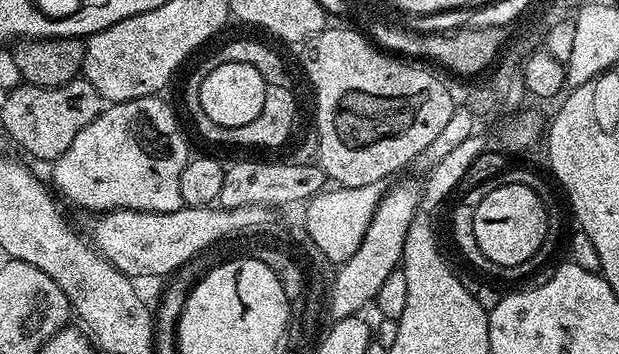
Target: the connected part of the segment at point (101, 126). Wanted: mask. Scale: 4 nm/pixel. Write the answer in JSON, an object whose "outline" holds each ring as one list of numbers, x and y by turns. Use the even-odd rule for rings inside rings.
{"outline":[[159,95,143,96,121,104,109,103,90,126,78,130,78,138,70,142,70,150,51,165,55,191,72,204,91,214,110,212,113,208,129,208,138,212,177,212,184,204,180,179,190,159,188,144,180,133,180,124,172,108]]}

